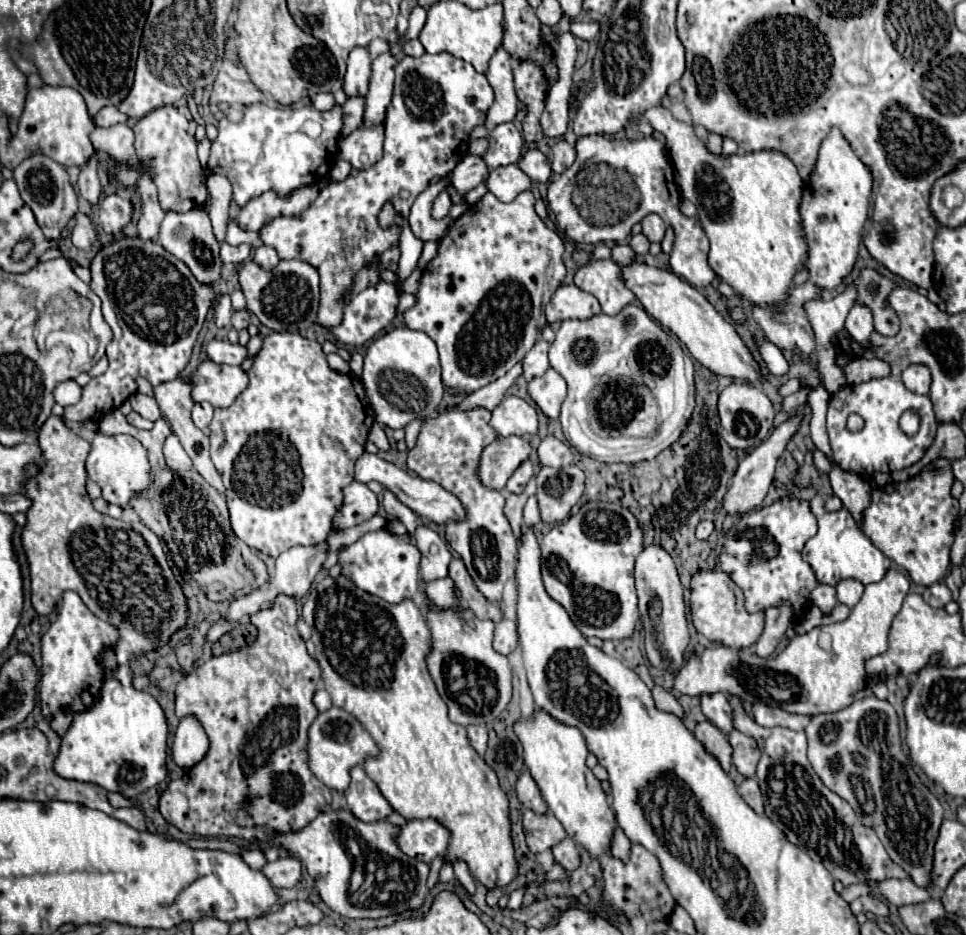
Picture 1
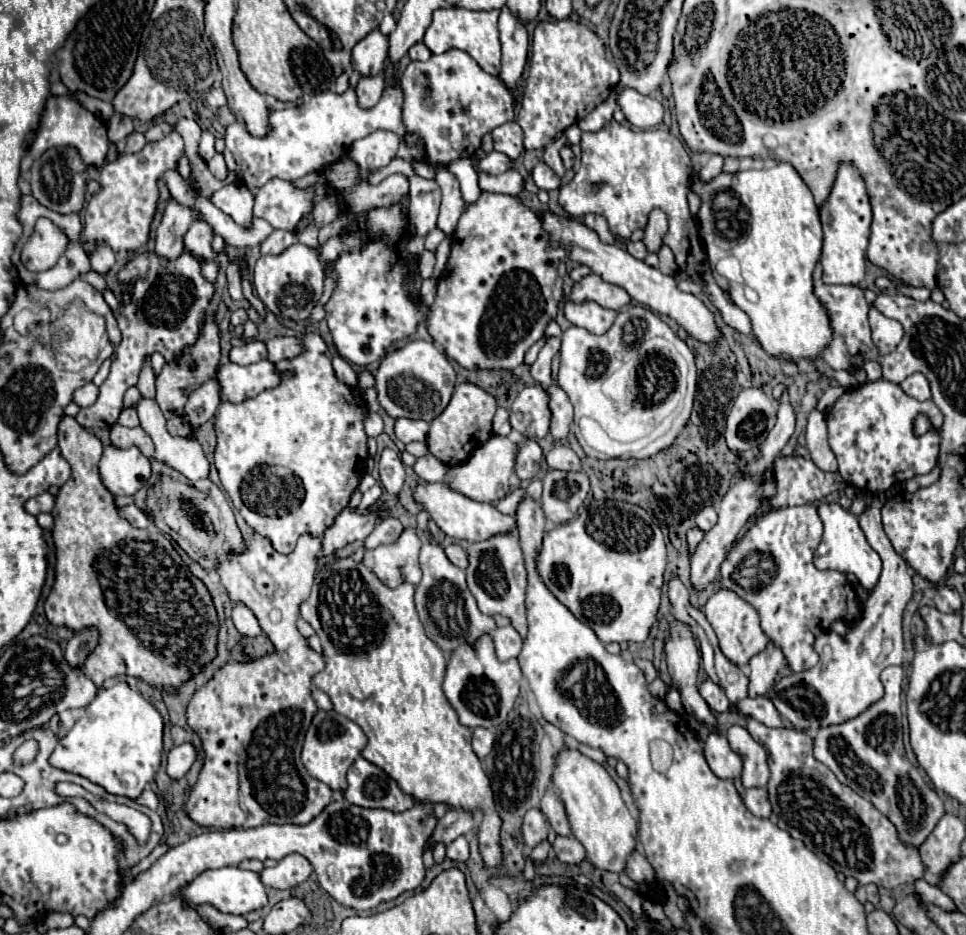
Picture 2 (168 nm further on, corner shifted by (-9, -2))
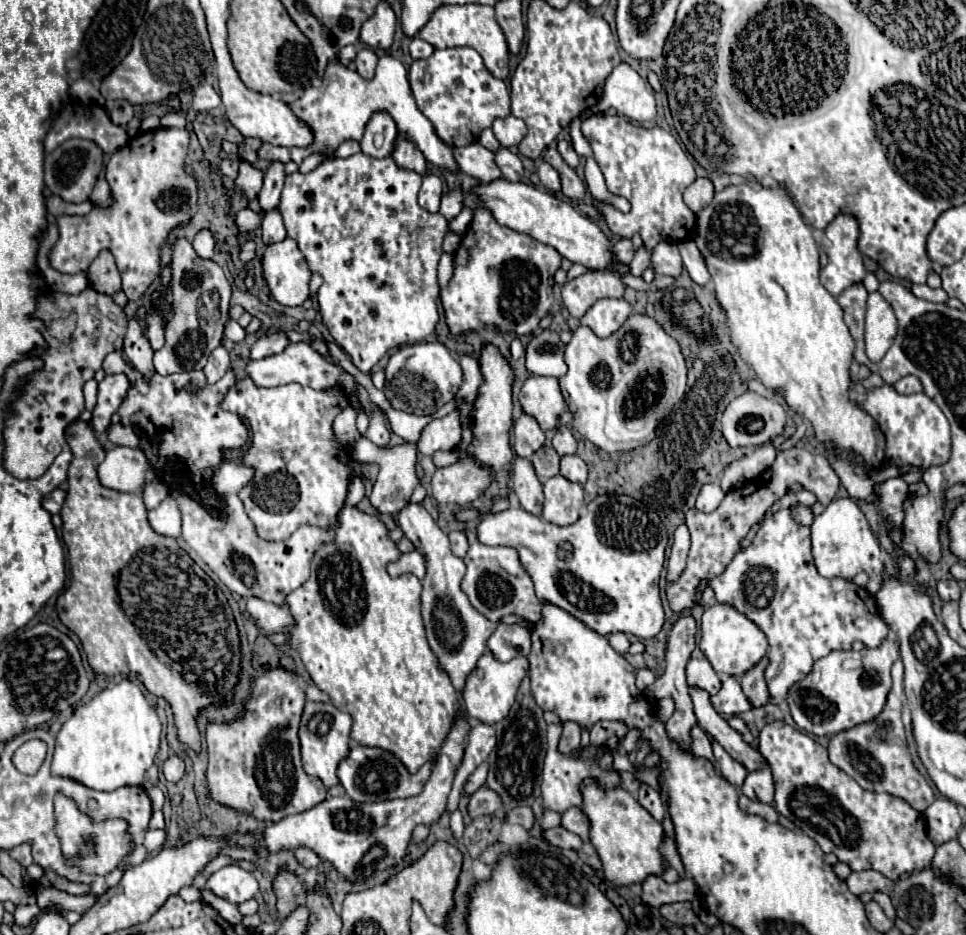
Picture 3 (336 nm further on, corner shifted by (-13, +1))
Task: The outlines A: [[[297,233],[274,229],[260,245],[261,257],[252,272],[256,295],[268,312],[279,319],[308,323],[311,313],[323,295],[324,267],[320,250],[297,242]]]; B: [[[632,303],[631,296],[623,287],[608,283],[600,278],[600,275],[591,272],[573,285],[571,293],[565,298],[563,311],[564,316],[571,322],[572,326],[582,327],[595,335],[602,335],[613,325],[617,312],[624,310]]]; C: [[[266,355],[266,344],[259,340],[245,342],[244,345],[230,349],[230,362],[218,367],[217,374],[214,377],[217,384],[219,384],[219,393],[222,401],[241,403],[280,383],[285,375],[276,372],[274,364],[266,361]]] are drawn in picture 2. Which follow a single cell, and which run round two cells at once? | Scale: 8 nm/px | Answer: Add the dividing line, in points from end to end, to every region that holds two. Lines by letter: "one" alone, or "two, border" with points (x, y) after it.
A: two, border (296, 242), (279, 254), (265, 254), (262, 256)
B: two, border (567, 297), (576, 302), (594, 300), (603, 307), (611, 308), (616, 312)
C: two, border (265, 360), (243, 365), (230, 362)

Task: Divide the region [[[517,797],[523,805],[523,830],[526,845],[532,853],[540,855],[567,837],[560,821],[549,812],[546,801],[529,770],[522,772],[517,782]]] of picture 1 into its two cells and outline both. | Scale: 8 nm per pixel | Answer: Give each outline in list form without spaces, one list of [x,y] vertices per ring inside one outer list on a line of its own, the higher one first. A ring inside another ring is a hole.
[[[526,769],[525,772],[522,772],[521,777],[518,777],[516,791],[518,800],[524,809],[531,809],[536,815],[549,813],[547,803],[542,798],[541,791],[529,770]]]
[[[531,809],[523,810],[523,830],[526,845],[532,853],[540,855],[550,850],[556,843],[567,837],[566,830],[560,821],[549,812],[547,815],[536,815]]]

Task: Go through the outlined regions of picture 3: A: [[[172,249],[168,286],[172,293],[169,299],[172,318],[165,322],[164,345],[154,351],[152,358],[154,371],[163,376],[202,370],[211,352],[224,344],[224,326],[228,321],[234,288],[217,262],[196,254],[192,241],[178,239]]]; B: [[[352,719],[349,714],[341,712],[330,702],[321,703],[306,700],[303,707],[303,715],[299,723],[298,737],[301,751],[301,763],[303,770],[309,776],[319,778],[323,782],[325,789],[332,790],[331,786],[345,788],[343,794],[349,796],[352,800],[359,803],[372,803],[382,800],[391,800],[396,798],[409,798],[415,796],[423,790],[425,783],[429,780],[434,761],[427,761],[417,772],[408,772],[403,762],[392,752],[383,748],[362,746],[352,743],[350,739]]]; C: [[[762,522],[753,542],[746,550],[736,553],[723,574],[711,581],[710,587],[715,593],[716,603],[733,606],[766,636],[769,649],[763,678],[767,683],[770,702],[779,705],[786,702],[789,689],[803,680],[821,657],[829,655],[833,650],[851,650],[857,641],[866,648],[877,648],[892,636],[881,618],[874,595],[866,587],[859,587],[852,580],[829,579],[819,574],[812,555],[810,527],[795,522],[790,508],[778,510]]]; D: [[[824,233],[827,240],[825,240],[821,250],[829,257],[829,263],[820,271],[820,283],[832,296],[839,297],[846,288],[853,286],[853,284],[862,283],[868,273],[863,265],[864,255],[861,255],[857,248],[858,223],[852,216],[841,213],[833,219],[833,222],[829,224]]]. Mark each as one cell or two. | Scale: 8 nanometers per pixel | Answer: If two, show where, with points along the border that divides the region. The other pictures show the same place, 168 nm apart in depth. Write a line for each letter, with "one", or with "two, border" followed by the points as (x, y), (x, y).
A: one
B: two, border (352, 743), (349, 746), (348, 752), (338, 762), (336, 767), (335, 772), (339, 786)
C: one
D: one

